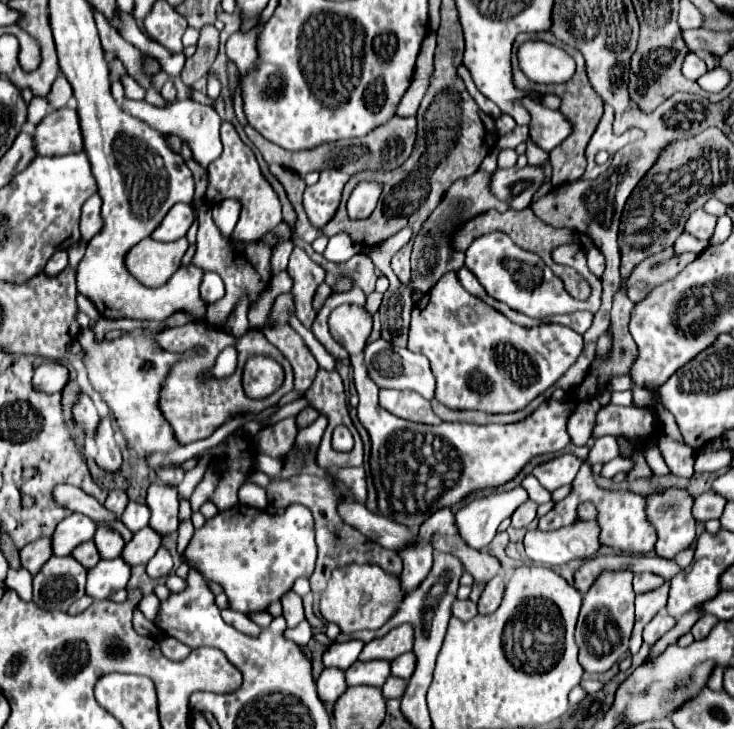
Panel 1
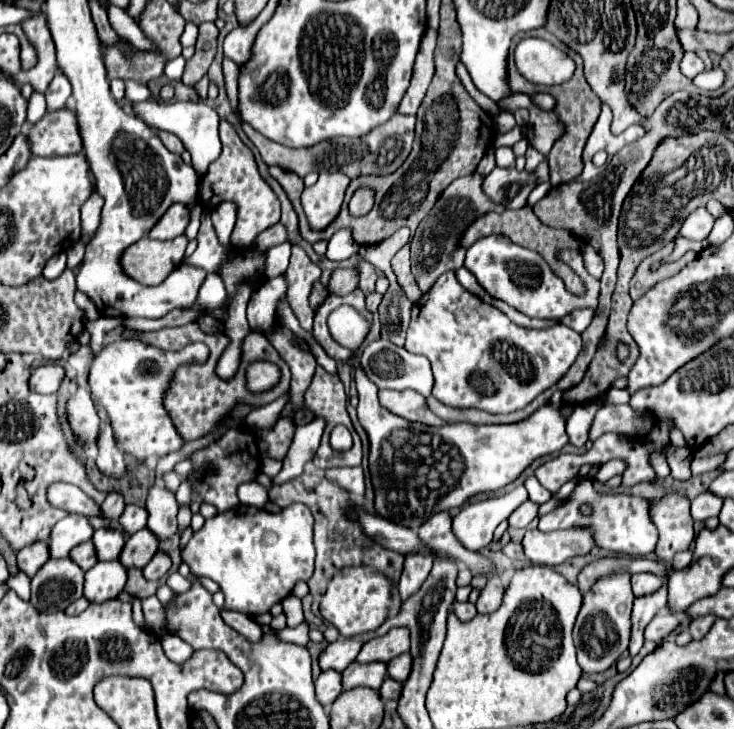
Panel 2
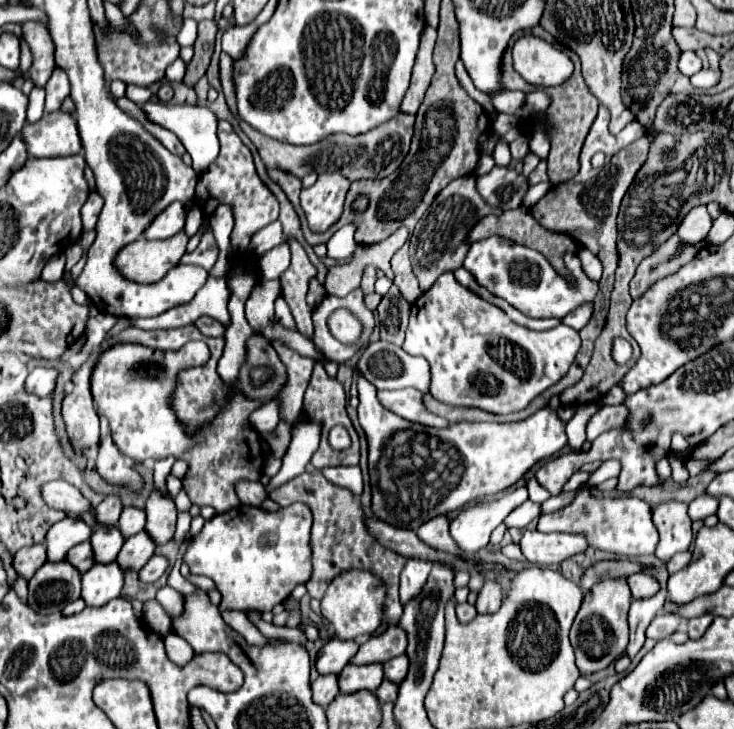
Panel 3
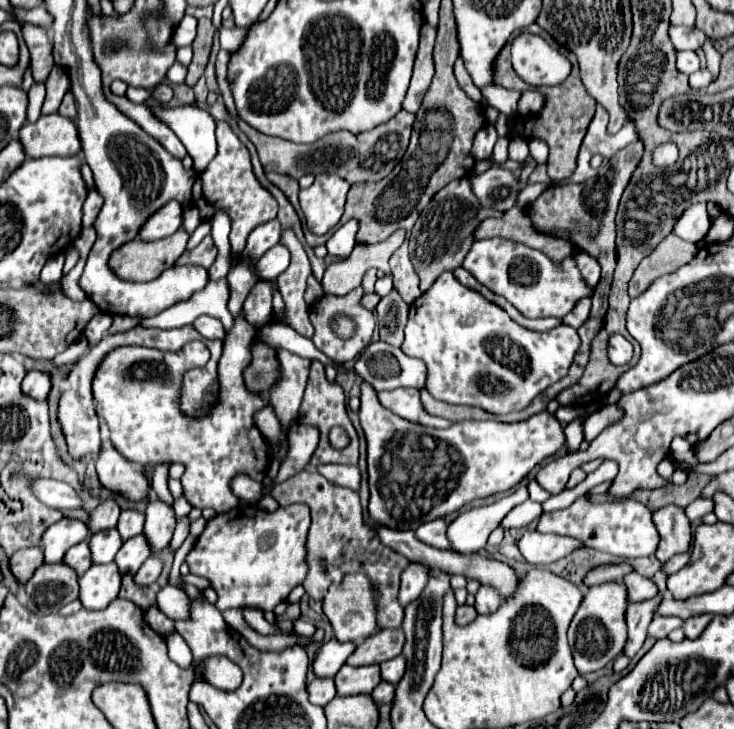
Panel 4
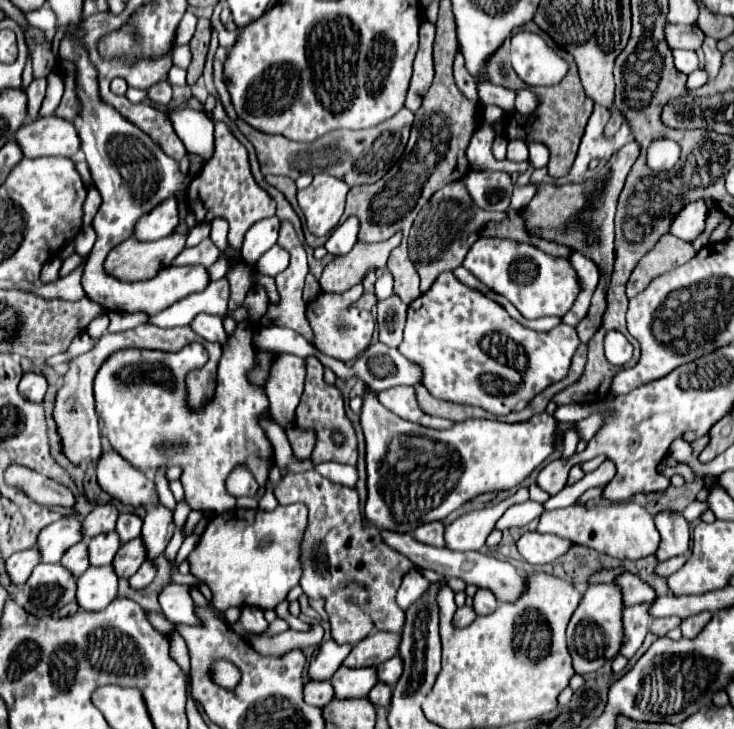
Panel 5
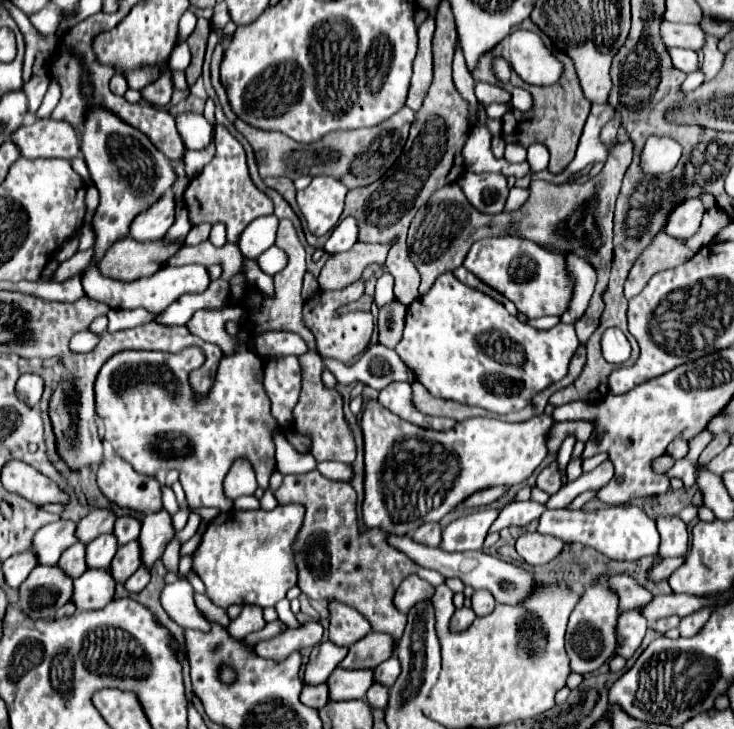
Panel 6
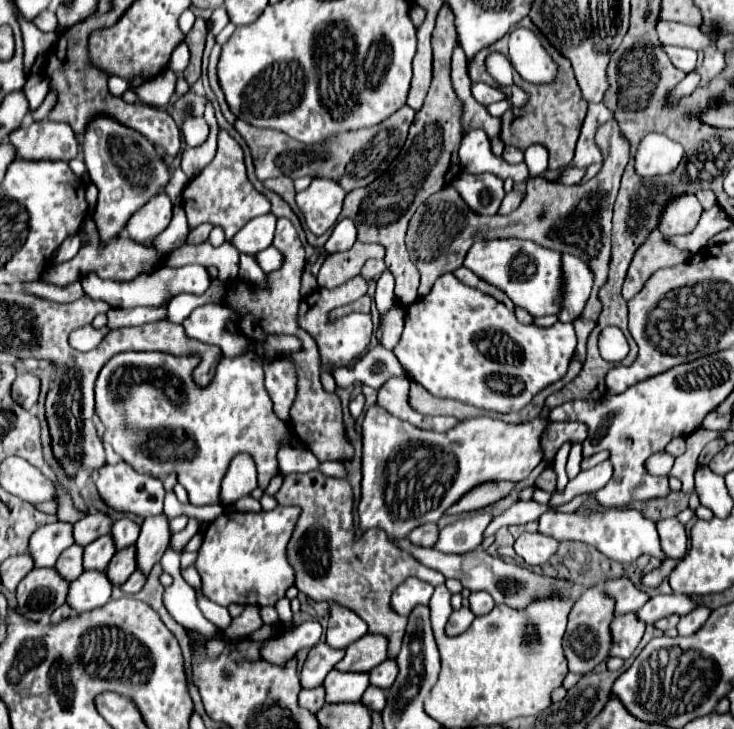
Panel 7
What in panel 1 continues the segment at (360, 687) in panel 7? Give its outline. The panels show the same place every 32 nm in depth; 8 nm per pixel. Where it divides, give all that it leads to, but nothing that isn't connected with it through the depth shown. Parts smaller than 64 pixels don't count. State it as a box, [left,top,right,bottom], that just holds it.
[346,660,390,688]

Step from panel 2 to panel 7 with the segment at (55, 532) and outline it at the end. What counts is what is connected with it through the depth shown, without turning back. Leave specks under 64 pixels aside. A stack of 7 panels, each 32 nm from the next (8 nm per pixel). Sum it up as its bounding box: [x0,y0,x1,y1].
[28,520,74,568]

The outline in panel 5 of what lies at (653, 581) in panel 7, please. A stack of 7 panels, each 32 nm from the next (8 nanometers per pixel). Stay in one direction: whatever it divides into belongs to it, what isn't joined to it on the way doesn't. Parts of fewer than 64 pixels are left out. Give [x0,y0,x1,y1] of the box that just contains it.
[654,556,686,578]

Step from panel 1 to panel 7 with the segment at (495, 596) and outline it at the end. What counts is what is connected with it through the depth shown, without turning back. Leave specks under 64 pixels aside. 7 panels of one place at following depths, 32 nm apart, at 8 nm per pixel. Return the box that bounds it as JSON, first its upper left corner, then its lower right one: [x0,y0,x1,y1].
[468,592,494,616]

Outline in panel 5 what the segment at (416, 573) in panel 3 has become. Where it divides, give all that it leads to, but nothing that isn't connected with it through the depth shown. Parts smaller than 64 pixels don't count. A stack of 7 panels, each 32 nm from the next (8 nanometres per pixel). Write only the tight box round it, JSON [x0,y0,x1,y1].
[396,572,430,610]

